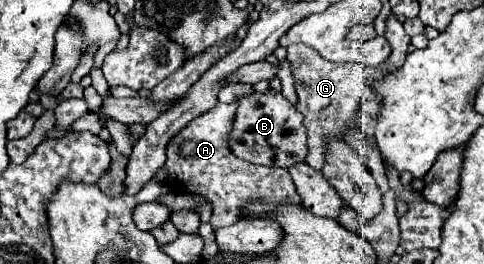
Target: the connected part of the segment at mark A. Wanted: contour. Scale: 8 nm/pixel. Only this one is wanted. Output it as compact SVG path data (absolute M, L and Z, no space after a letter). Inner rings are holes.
M219 103L211 111L203 113L199 119L193 119L173 141L167 145L165 167L171 173L169 189L173 193L197 193L213 201L213 229L221 229L239 221L249 203L265 205L301 205L301 197L295 191L293 179L288 169L263 167L243 161L233 155L229 149L229 133L233 131L237 113L237 103Z

